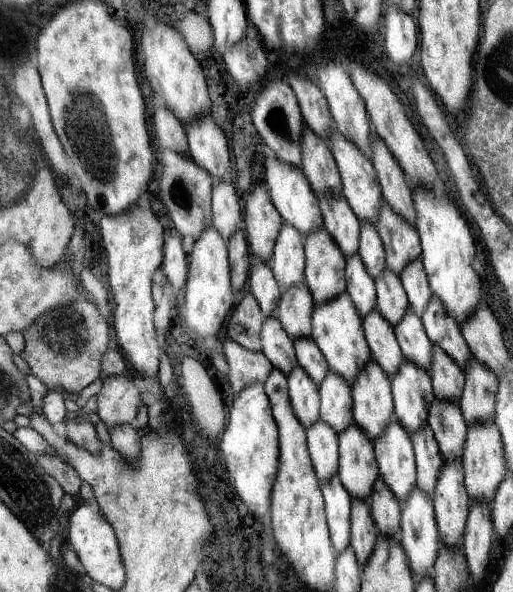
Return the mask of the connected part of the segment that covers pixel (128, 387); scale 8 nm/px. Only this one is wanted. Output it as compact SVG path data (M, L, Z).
M125 374L112 376L103 381L103 388L97 394L97 414L100 420L105 423L108 431L115 426L133 423L137 410L142 404L140 392L139 382L129 379Z

